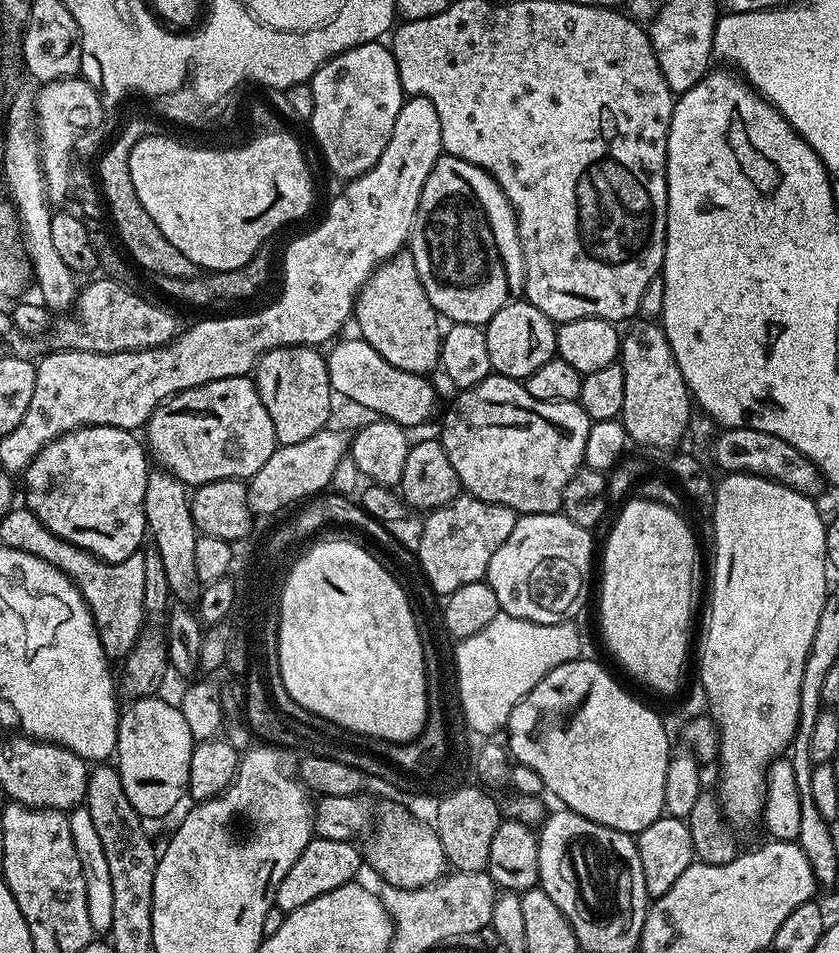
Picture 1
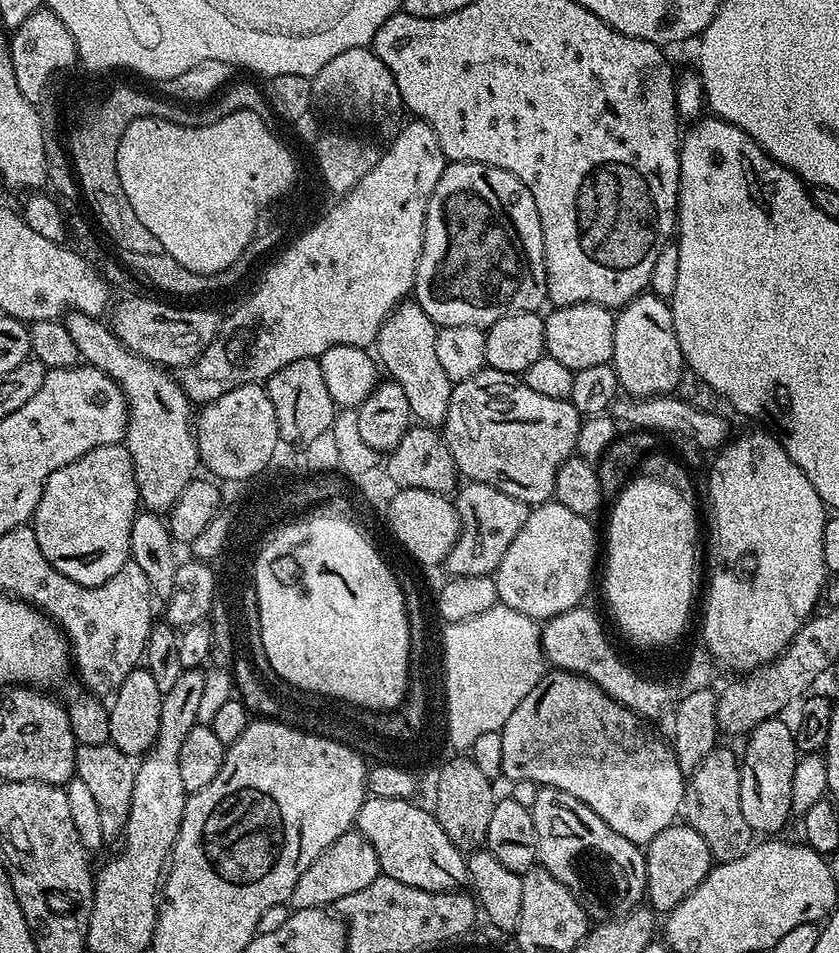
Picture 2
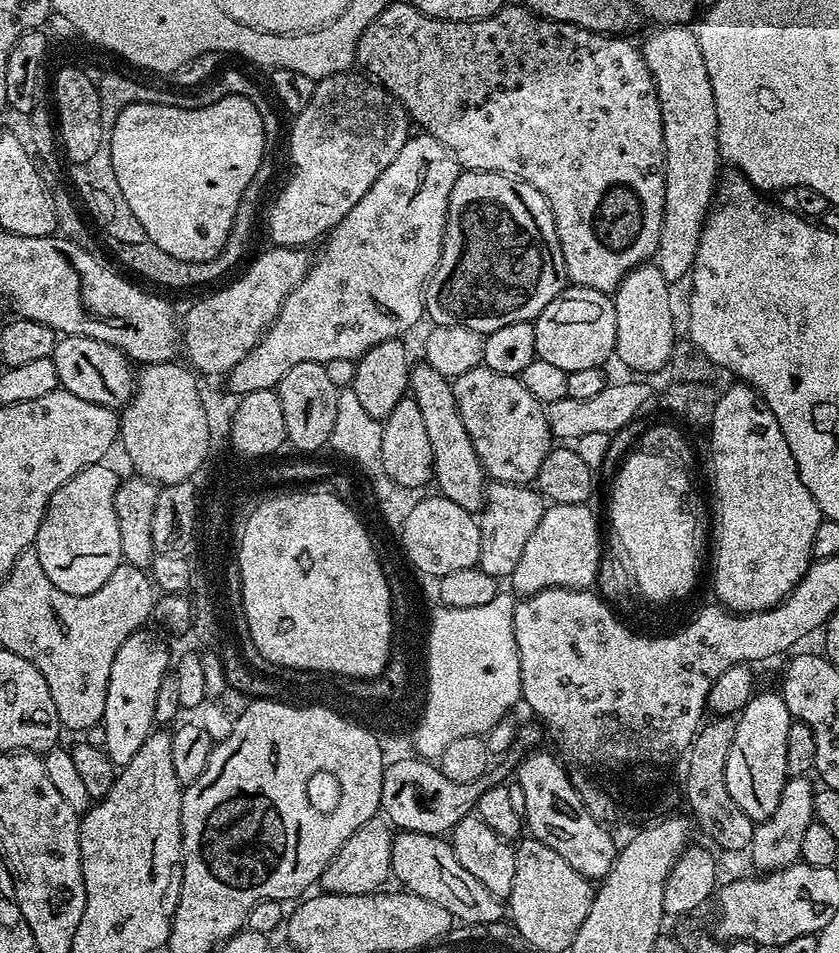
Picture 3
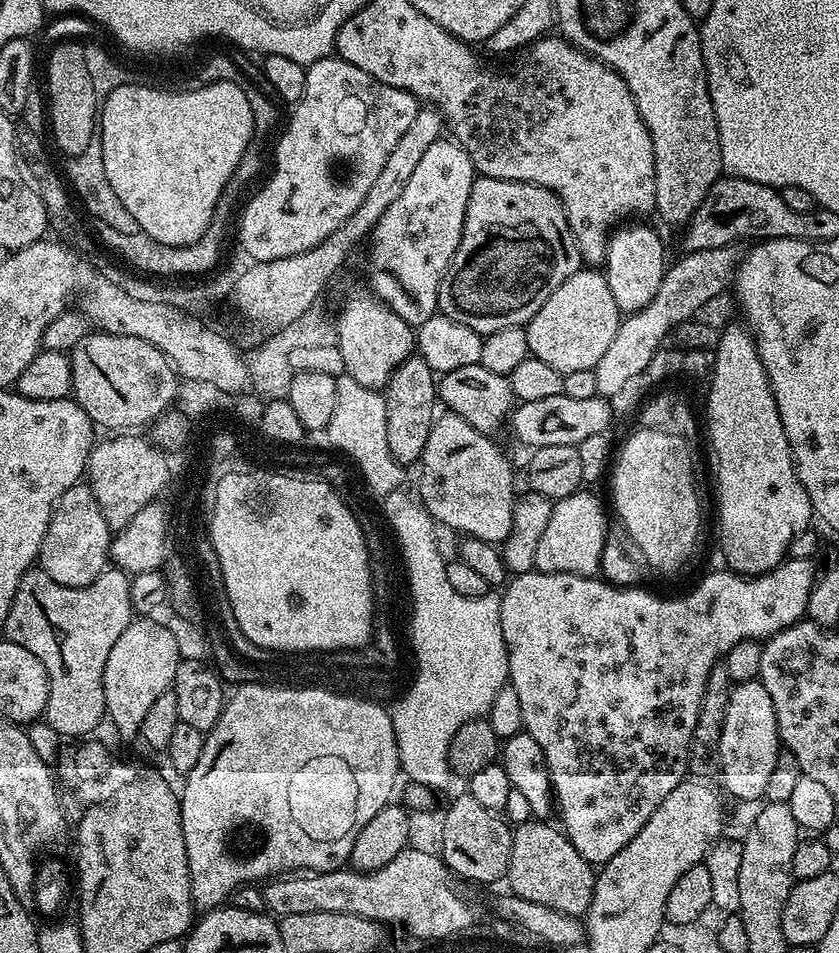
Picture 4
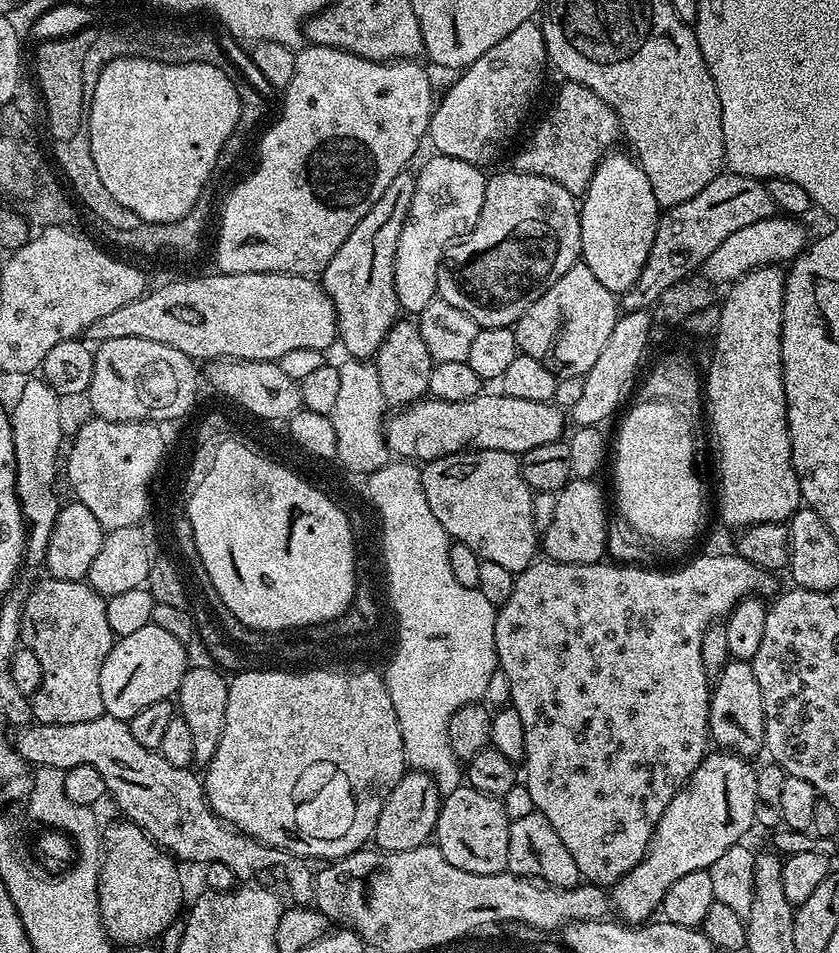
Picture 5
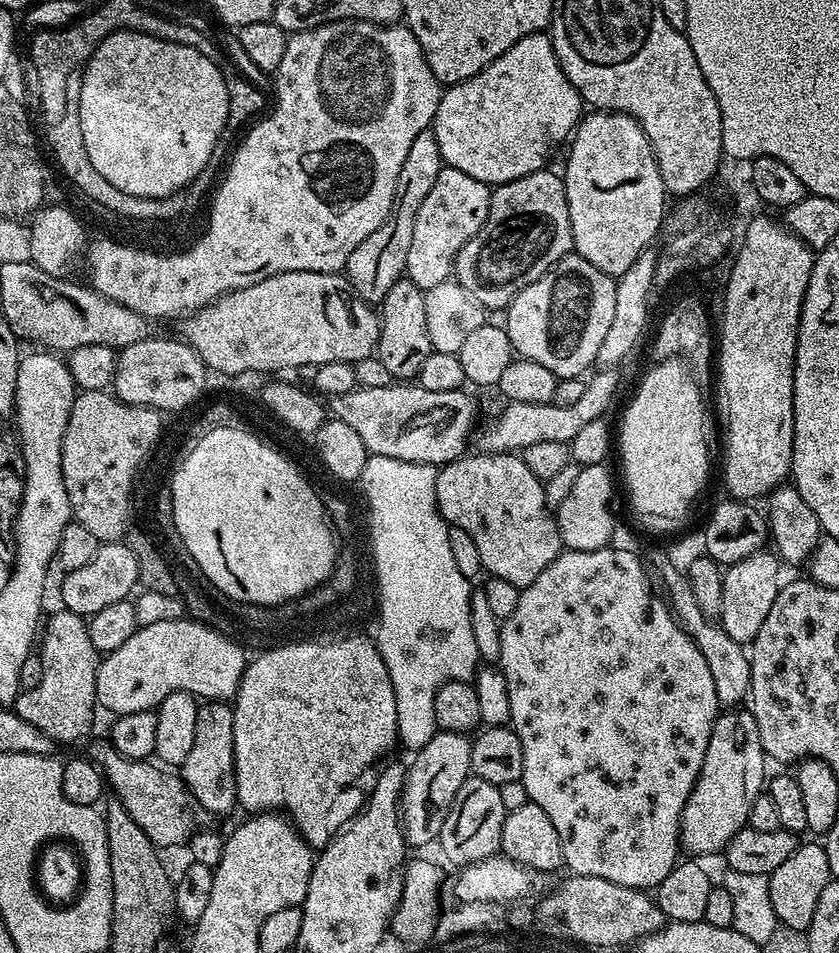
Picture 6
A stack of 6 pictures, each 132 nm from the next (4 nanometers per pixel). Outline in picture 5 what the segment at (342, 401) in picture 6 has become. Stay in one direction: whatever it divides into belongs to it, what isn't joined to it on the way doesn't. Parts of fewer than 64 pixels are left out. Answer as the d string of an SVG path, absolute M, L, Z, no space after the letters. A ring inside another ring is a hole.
M481 394L462 402L425 398L401 407L387 417L384 429L387 447L393 453L396 451L397 457L427 462L469 450L502 450L523 454L534 450L534 446L561 442L565 435L566 416L555 403L526 402L523 398L495 395Z

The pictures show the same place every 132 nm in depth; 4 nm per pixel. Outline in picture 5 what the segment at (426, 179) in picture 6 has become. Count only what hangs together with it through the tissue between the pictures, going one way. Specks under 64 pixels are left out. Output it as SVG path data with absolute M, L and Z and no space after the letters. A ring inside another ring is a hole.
M411 171L400 172L362 222L350 230L346 242L338 246L338 254L330 258L322 273L322 287L336 311L339 343L344 343L345 353L357 360L375 357L402 312L394 286L394 258L398 254L398 238L402 238L402 226L414 198L415 185L416 177Z

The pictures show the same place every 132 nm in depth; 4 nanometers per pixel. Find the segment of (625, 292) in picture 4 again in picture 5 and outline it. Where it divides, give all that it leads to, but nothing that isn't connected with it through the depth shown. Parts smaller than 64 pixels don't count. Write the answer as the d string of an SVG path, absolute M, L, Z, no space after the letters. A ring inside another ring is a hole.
M609 151L608 155L600 161L584 192L580 209L580 254L582 262L594 273L594 278L606 286L613 294L622 294L638 282L646 260L650 258L650 250L654 246L656 224L660 221L662 209L660 203L654 198L654 190L650 190L650 178L636 163L627 151Z

